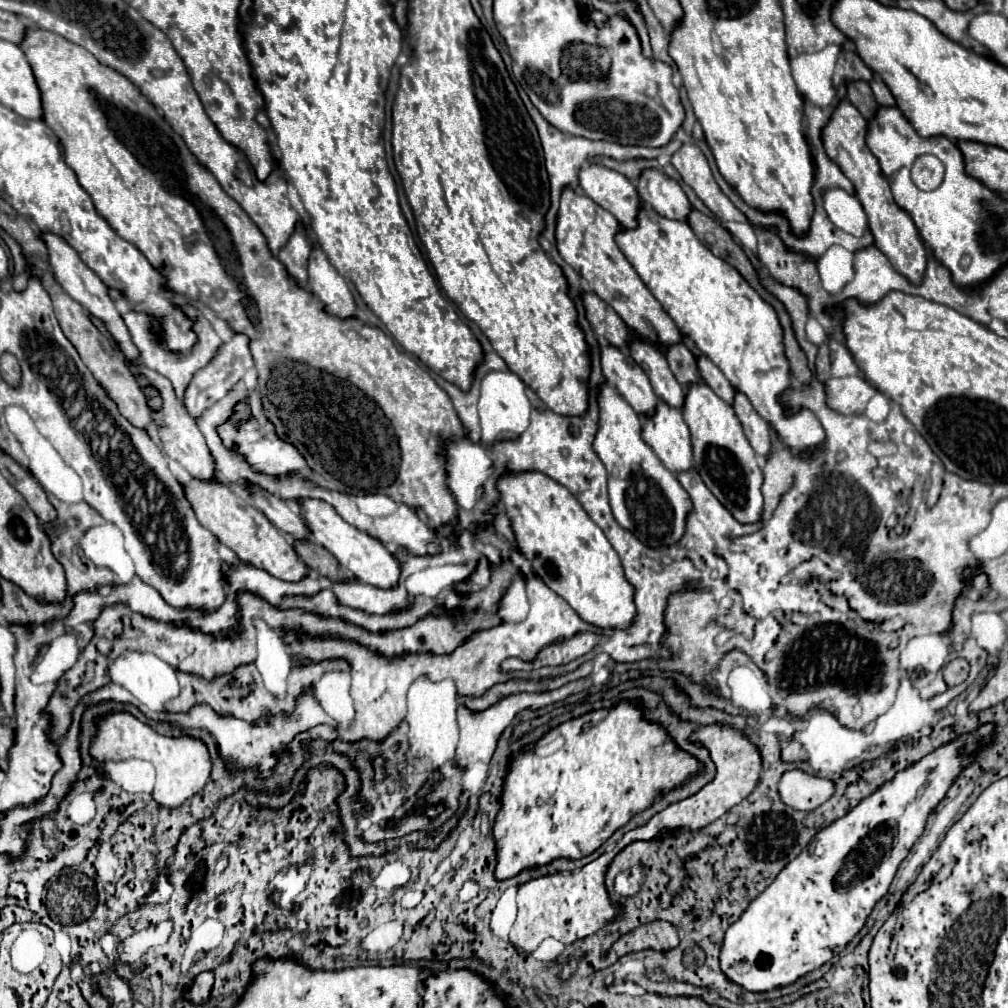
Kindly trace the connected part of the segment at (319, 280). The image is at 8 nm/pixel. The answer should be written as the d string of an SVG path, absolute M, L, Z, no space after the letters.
M318 246L310 254L310 292L324 304L326 314L338 316L340 320L356 316L356 302L346 280Z

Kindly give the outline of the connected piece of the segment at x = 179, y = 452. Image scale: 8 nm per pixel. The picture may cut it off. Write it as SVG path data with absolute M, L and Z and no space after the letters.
M142 364L130 366L130 370L144 374L144 376L152 382L152 386L156 386L156 388L160 390L160 394L162 394L162 400L164 400L162 410L152 414L152 418L154 418L156 424L158 424L158 434L160 434L160 442L162 442L162 452L164 452L166 456L174 458L176 462L180 462L180 464L192 474L192 478L204 480L204 482L216 480L216 460L214 460L214 456L210 454L210 450L208 450L208 446L206 446L206 440L204 440L202 432L200 432L198 426L196 426L196 420L194 420L192 416L188 416L188 412L186 412L186 410L182 408L182 404L178 402L174 390L172 390L172 384L168 382L168 378L160 376L158 372L154 372L154 370L150 370L150 368L142 366Z

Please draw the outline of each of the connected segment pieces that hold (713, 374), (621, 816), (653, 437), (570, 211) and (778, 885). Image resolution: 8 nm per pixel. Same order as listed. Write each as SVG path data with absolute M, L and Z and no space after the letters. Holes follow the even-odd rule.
M700 356L698 358L698 370L702 374L702 378L706 380L706 384L728 404L734 402L734 394L736 390L732 388L732 384L726 380L726 376L706 358L706 356Z
M620 702L610 710L588 712L582 718L564 722L550 730L542 740L538 740L538 744L522 750L514 758L504 782L502 810L498 812L494 824L498 880L512 878L526 868L548 864L560 856L582 858L592 854L606 838L612 836L614 830L624 826L632 814L646 810L660 792L680 786L688 780L688 776L700 770L698 760L678 750L660 726L648 724L640 716L642 712L636 708L636 704L628 702ZM556 740L560 744L554 752Z
M660 402L656 414L644 420L642 438L674 474L682 474L692 468L690 430L678 408Z
M568 188L562 192L556 226L556 246L560 250L560 256L588 282L592 292L596 292L608 306L616 310L616 314L640 338L658 346L672 346L672 342L682 342L682 332L678 330L674 320L664 312L662 304L652 296L652 292L646 288L646 284L640 280L632 264L618 248L614 238L622 230L624 226L588 196L582 196Z
M984 724L980 730L960 736L958 740L938 748L930 756L922 758L918 764L898 772L890 782L886 782L872 796L864 798L846 816L838 818L824 830L820 830L806 850L796 856L776 880L750 902L746 912L726 930L720 948L720 968L722 974L742 986L748 992L770 992L780 986L794 984L804 974L826 964L834 954L838 954L866 924L876 902L888 892L892 878L900 862L908 856L912 844L920 838L928 814L944 798L946 790L952 786L954 778L964 766L972 762L972 754L988 744L992 726Z

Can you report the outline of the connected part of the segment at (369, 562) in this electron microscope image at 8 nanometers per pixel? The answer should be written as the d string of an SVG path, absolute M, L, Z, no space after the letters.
M304 500L300 502L300 510L308 522L308 528L312 532L314 542L318 542L320 546L324 546L328 552L332 552L338 562L352 572L352 576L364 584L382 588L382 590L390 590L398 586L400 580L400 564L398 560L386 550L386 546L382 546L382 542L378 542L376 538L356 530L354 526L346 524L332 506L328 506L322 500Z

